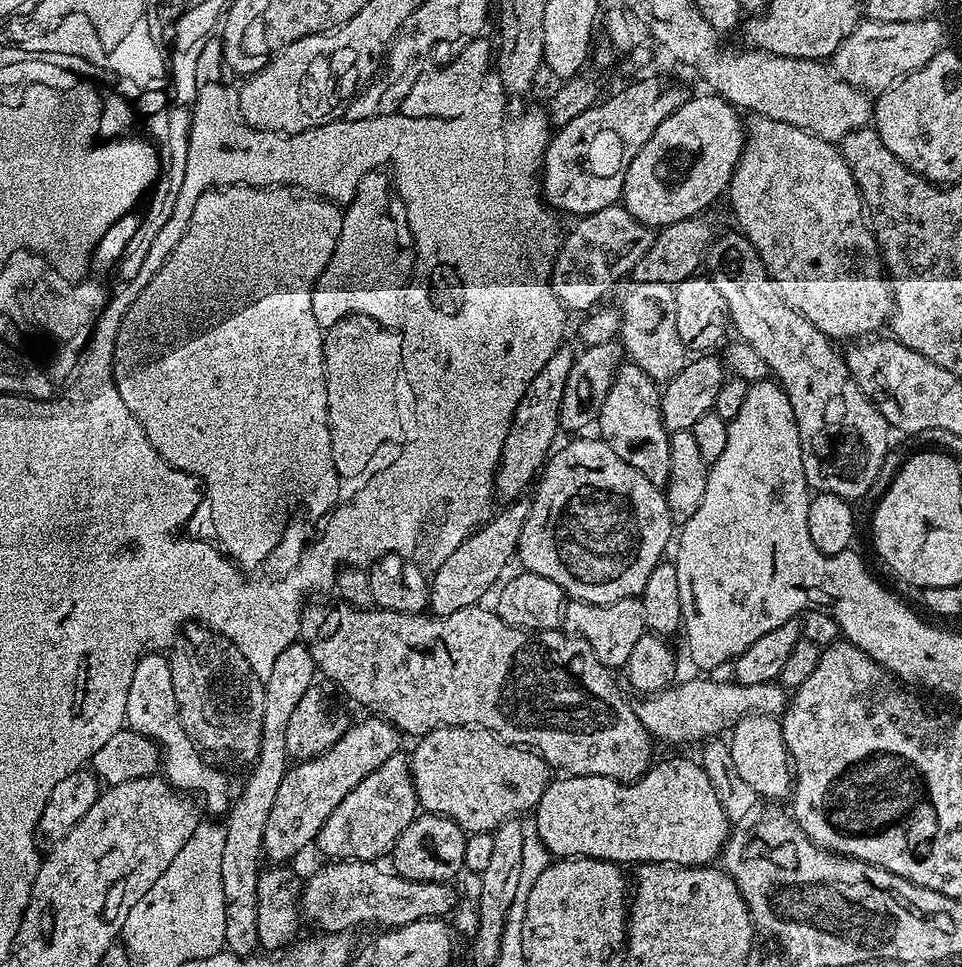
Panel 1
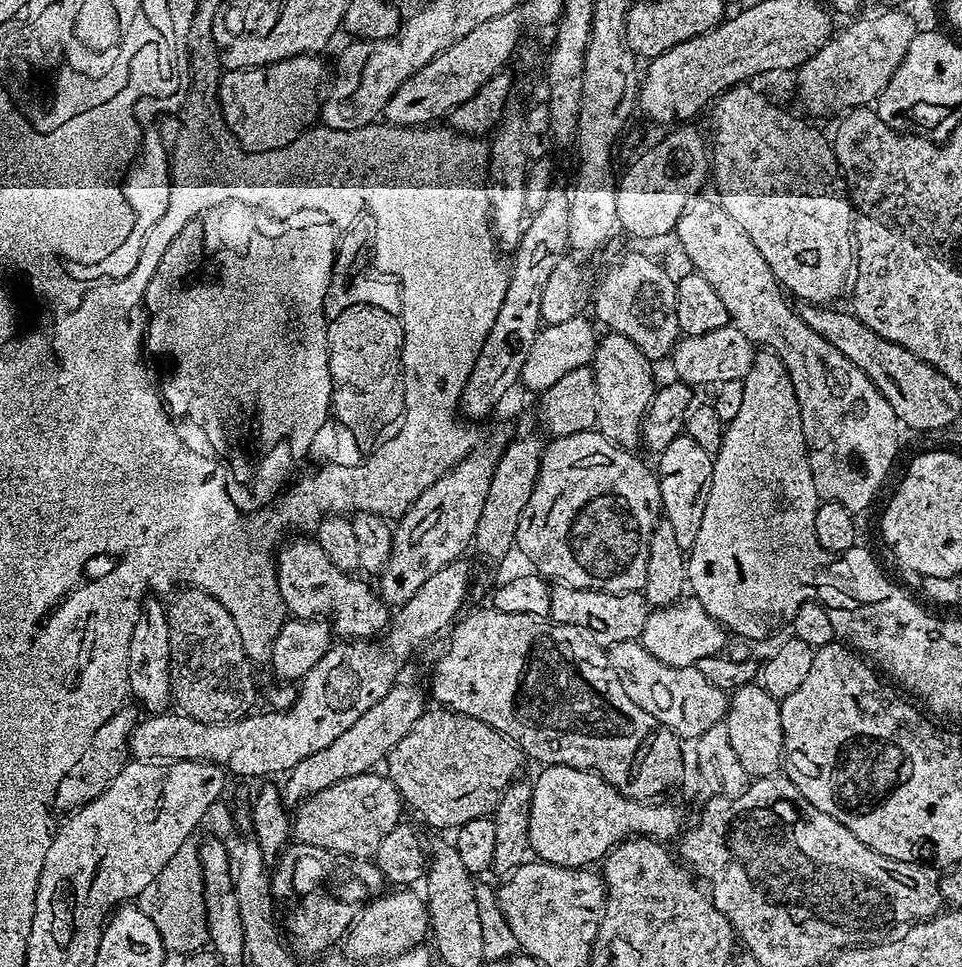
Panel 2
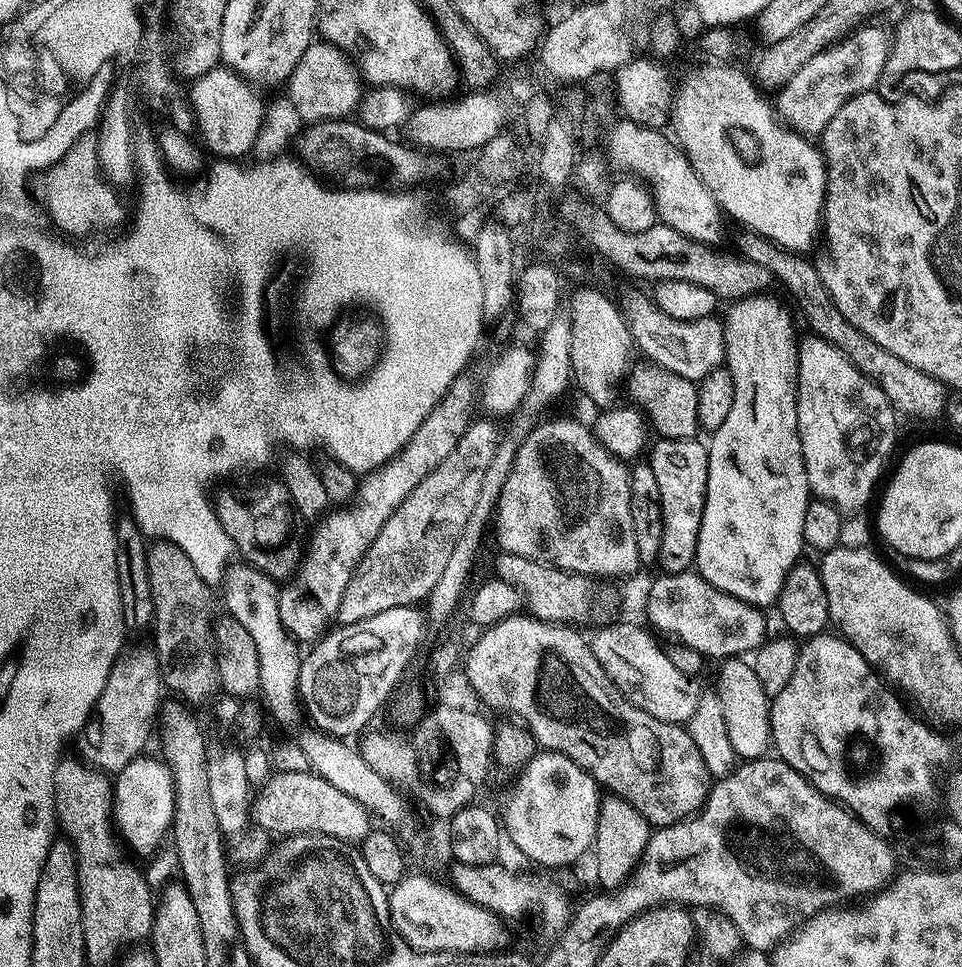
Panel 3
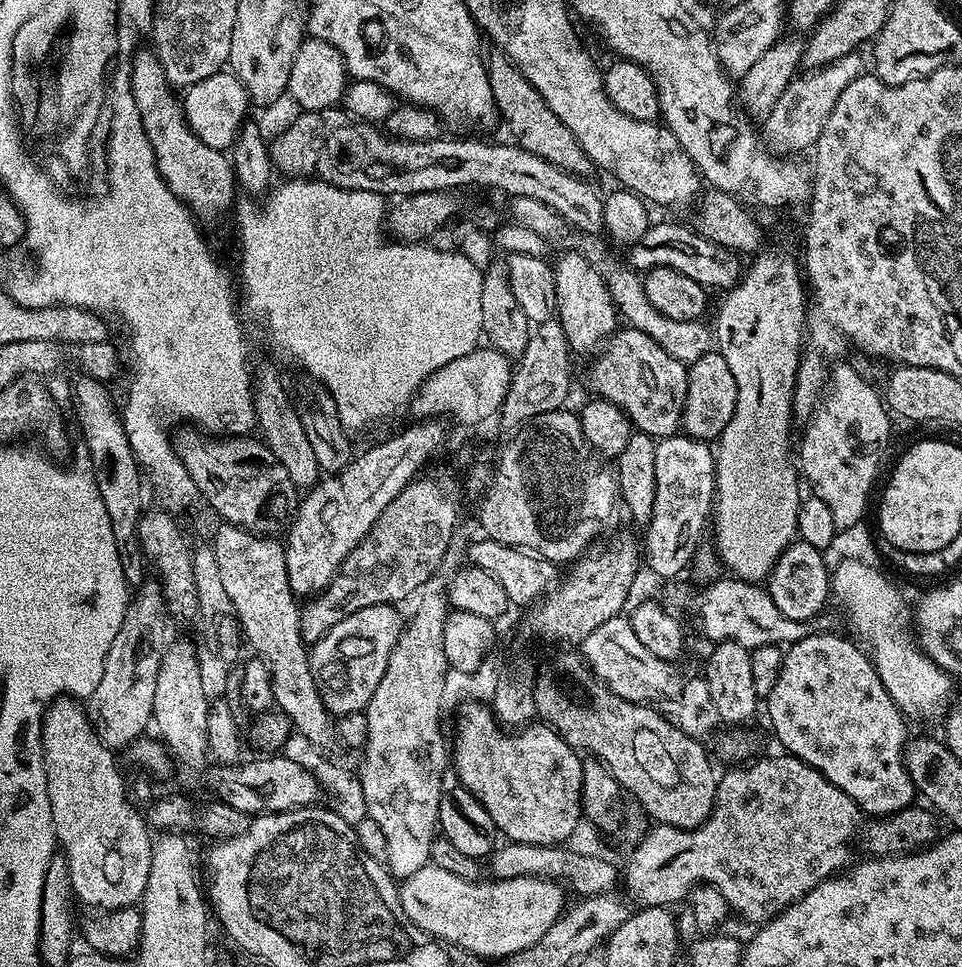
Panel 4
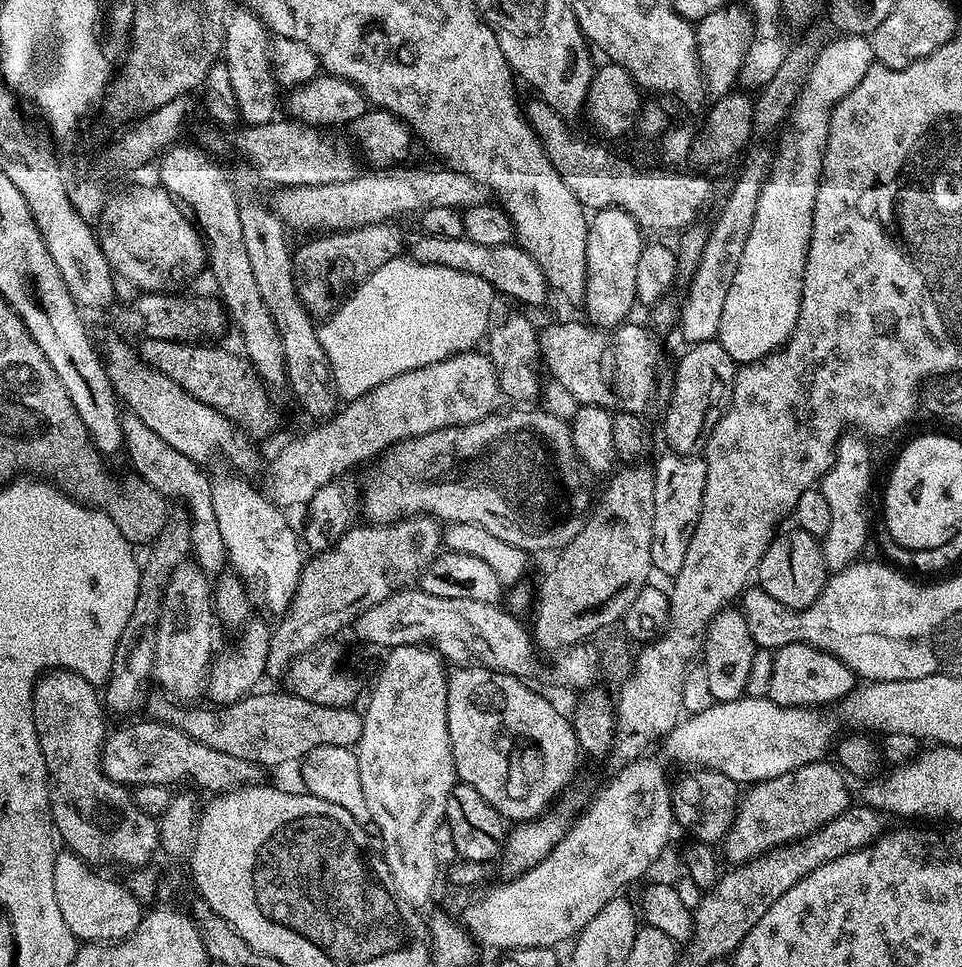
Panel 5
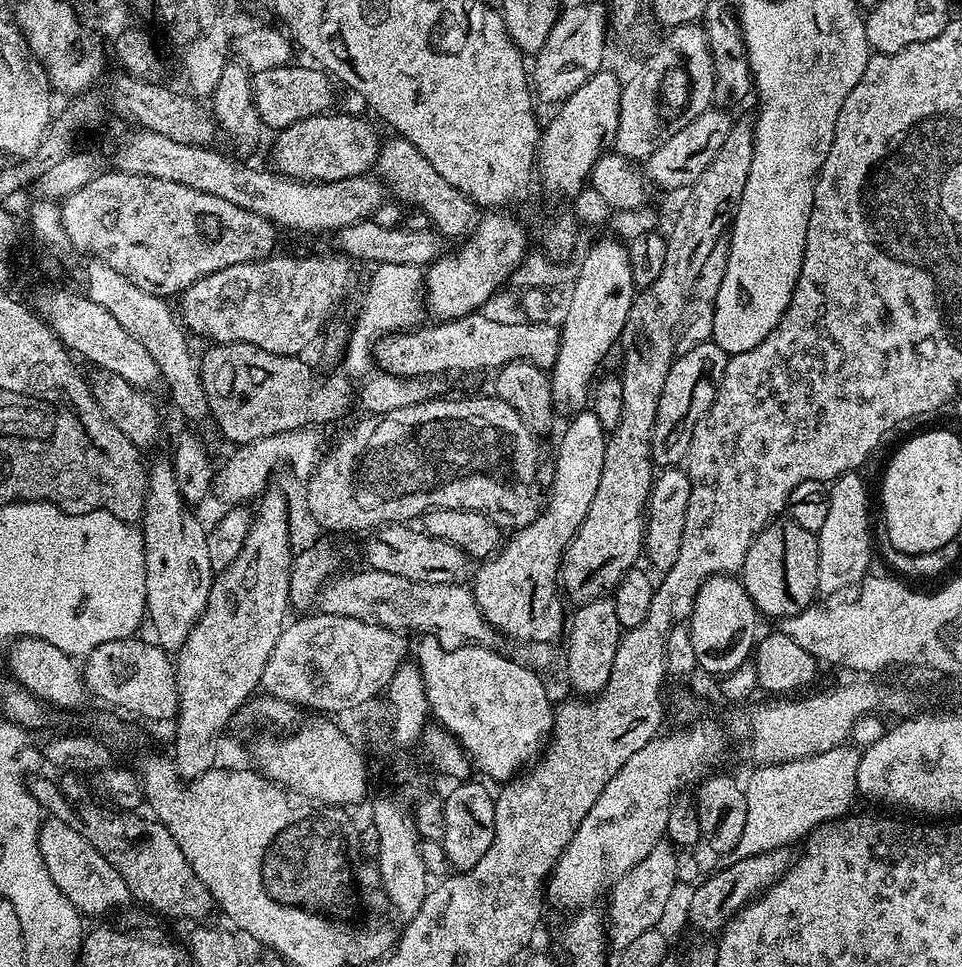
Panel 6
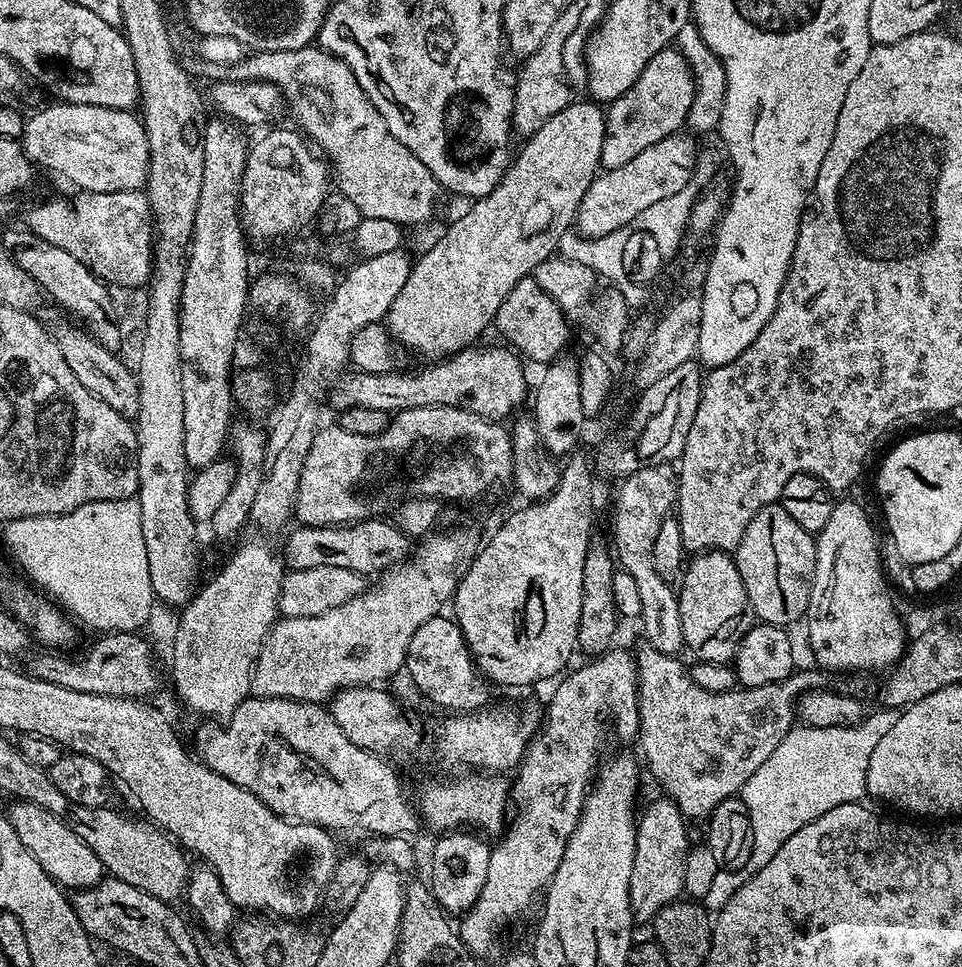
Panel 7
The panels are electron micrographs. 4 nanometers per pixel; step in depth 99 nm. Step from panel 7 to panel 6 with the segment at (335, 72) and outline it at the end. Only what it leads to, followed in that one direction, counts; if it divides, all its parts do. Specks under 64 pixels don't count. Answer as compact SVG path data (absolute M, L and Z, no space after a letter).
M385 139L381 143L376 158L374 172L380 184L389 193L392 191L398 199L413 204L441 236L467 237L478 219L477 205L473 204L470 198L466 198L462 190L454 190L454 186L450 186L450 182L446 182L446 178L442 178L442 174L438 174L438 170L430 166L430 162L426 162L424 155L409 140L391 139L388 141Z

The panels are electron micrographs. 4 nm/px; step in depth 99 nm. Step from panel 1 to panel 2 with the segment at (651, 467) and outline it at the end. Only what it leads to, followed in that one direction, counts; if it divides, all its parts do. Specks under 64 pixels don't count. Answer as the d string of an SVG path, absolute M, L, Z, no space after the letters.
M609 331L607 334L601 335L596 341L596 351L592 356L590 367L592 369L592 378L596 387L596 427L595 431L600 432L609 442L615 444L617 448L635 449L635 444L641 443L640 426L644 418L649 404L652 402L653 396L658 391L658 383L652 377L653 361L646 358L646 354L642 354L642 350L638 350L638 346L634 346L634 342L630 342L630 338L626 338L622 334Z

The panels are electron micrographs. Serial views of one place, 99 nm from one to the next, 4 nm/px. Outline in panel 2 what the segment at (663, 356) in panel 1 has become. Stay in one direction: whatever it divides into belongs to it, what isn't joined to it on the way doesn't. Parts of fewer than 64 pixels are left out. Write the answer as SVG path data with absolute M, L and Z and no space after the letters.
M628 252L625 256L620 256L600 277L596 280L596 285L590 288L590 304L596 311L596 316L605 324L605 329L618 332L630 338L642 354L653 362L665 359L669 353L673 342L678 334L676 326L676 280L668 277L668 272L660 264L655 264L644 252Z

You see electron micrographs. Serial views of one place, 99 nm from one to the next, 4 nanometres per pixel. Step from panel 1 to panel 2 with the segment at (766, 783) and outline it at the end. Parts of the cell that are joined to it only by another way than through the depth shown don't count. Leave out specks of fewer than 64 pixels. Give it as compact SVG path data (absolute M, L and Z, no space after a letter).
M755 682L733 688L730 692L726 723L730 746L734 746L734 754L738 754L738 762L742 762L742 770L746 770L749 777L774 776L781 771L784 739L780 701L766 694L766 690L762 690Z

